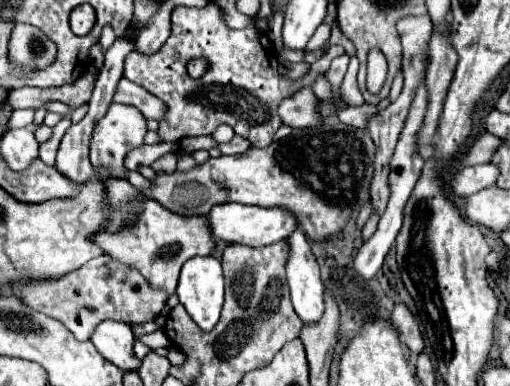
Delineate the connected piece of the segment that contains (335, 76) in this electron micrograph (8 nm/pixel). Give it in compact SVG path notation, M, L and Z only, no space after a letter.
M341 55L337 59L333 59L329 71L327 71L327 81L331 83L333 89L337 89L345 77L345 71L347 71L347 65L349 65L349 55Z

